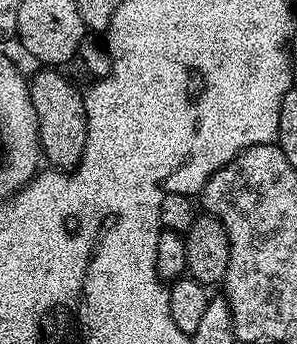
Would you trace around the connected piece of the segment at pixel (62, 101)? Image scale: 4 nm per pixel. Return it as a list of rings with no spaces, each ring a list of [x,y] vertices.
[[[44,66],[30,76],[28,85],[28,93],[30,94],[30,102],[34,102],[34,114],[38,118],[38,138],[40,139],[40,151],[43,159],[48,160],[53,169],[71,170],[80,165],[82,158],[82,150],[86,150],[86,134],[88,133],[88,111],[84,105],[85,93],[79,92],[66,77],[63,71],[57,70],[52,66]]]

